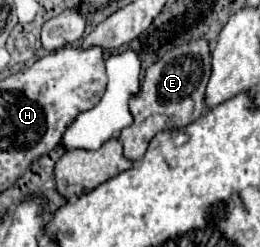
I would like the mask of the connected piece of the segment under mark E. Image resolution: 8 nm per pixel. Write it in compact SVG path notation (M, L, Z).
M196 39L182 47L176 47L176 49L168 51L162 59L158 59L152 67L148 67L138 95L130 99L130 113L134 117L134 123L130 127L122 129L122 133L118 137L118 141L124 147L124 157L136 163L144 157L148 143L156 133L166 131L166 129L182 129L182 127L190 125L192 121L196 121L204 113L204 91L206 91L208 79L210 79L210 45L204 39Z

